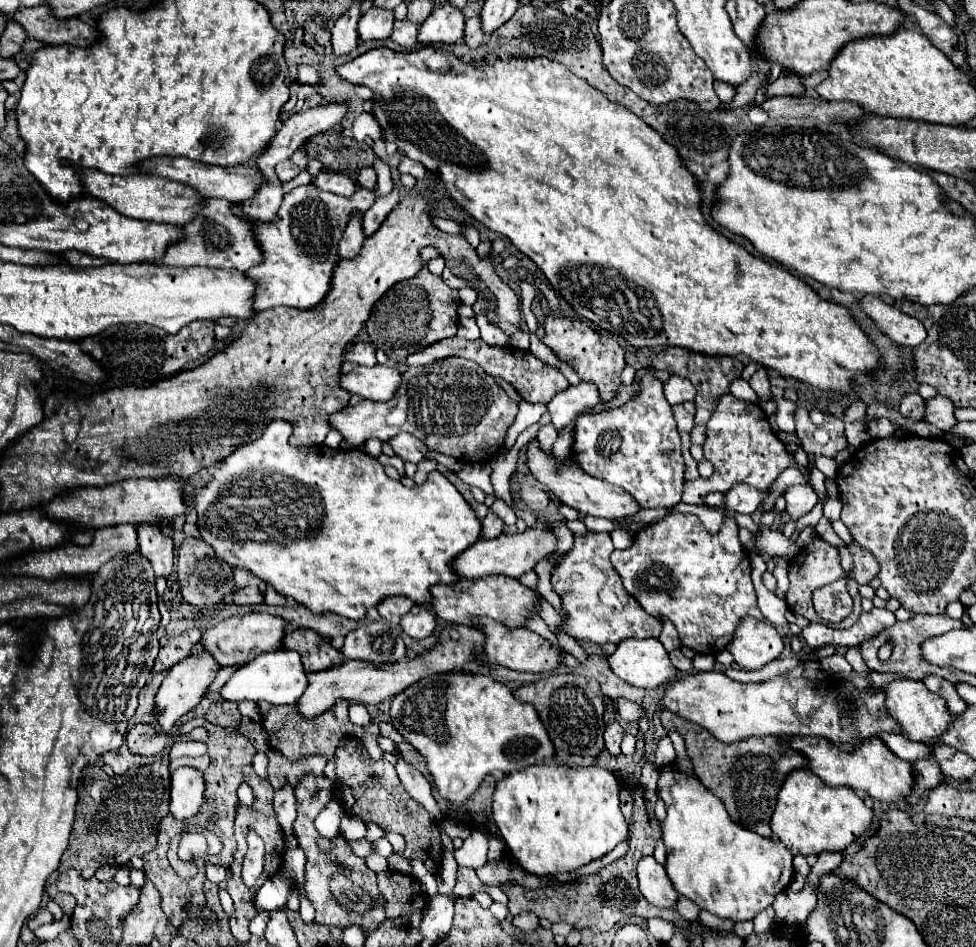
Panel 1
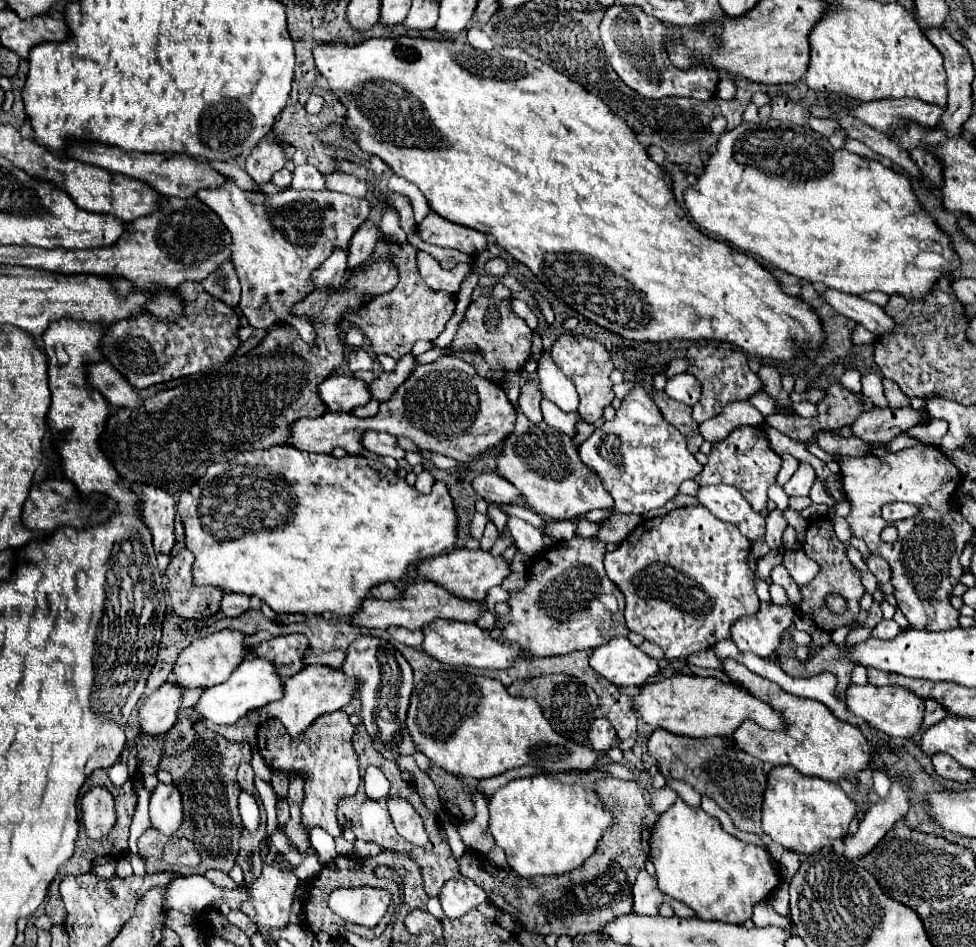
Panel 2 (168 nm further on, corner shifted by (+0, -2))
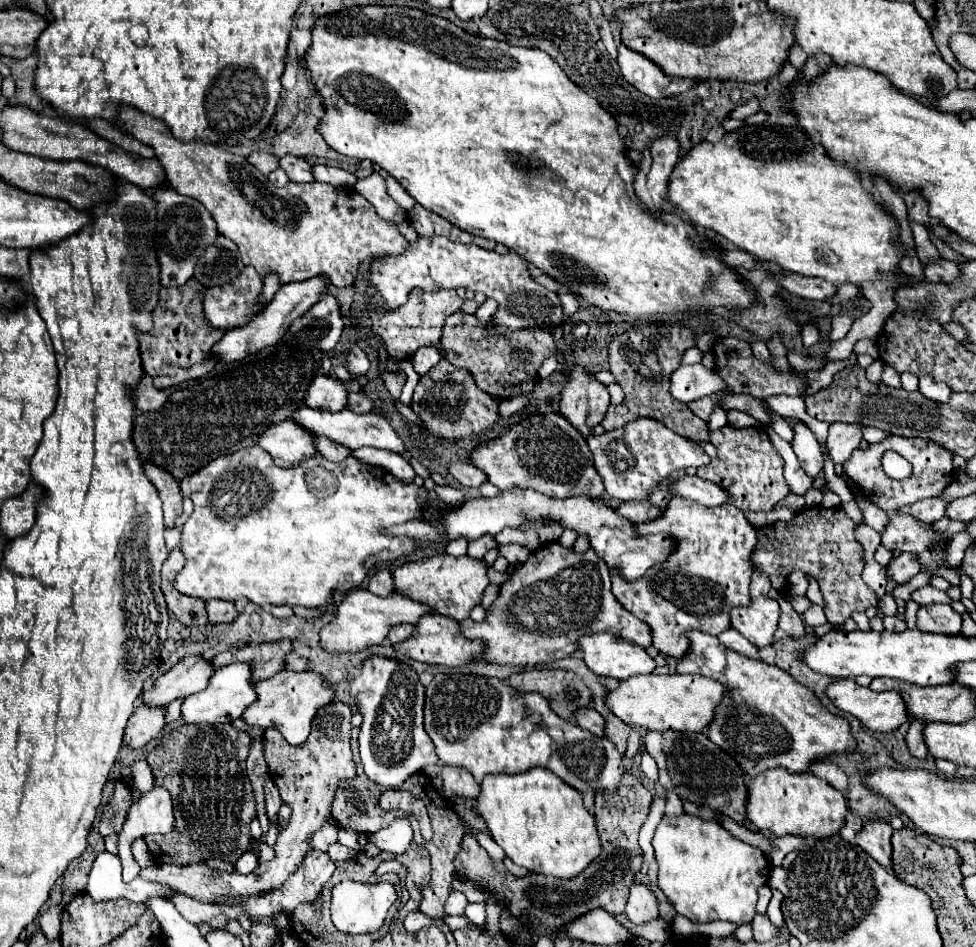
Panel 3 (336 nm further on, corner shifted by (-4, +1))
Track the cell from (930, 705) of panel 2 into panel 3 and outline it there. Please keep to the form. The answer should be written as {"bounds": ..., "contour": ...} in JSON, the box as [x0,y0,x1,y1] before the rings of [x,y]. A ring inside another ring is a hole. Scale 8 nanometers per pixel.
{"bounds":[906,721,928,759],"contour":[[[912,721],[908,735],[906,735],[906,747],[908,747],[910,755],[914,755],[916,759],[924,759],[928,755],[928,749],[926,749],[924,739],[922,739],[922,729],[924,729],[924,723]]]}

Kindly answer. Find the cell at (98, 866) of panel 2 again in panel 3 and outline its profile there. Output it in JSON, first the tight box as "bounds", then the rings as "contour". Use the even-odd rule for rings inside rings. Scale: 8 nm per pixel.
{"bounds":[86,851,172,903],"contour":[[[102,851],[96,859],[94,859],[94,865],[92,865],[92,871],[90,871],[90,877],[88,877],[88,885],[86,885],[86,895],[92,897],[92,901],[110,901],[110,899],[128,899],[128,901],[136,901],[136,903],[142,903],[144,897],[168,897],[172,891],[160,883],[148,883],[144,879],[134,879],[132,883],[124,883],[122,877],[120,877],[120,857],[108,853],[108,851]]]}

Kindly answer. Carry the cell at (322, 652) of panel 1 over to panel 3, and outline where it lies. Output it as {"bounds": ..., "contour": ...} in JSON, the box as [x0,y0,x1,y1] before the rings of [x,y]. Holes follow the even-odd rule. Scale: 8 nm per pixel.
{"bounds":[210,641,292,681],"contour":[[[274,641],[262,645],[246,645],[242,649],[226,649],[224,653],[214,655],[210,661],[212,667],[224,667],[228,663],[248,663],[252,669],[252,681],[270,679],[284,669],[284,657],[292,651],[288,641]]]}

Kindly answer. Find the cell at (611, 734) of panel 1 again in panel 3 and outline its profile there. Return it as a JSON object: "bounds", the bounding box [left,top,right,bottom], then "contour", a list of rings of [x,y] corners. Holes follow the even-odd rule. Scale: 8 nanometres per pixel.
{"bounds":[574,709,604,735],"contour":[[[576,709],[574,717],[582,729],[594,735],[604,735],[604,719],[600,717],[600,713],[596,713],[596,709]]]}

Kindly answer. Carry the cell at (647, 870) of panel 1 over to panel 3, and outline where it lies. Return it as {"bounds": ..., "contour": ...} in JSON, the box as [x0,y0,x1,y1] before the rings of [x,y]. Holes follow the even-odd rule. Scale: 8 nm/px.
{"bounds":[624,885,658,925],"contour":[[[632,885],[624,913],[636,925],[648,923],[658,917],[658,901],[646,885]]]}

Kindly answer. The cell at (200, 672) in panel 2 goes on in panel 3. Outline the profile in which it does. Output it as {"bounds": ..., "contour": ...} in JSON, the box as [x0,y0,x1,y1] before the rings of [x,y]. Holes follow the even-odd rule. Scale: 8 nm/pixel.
{"bounds":[142,655,214,707],"contour":[[[188,655],[168,673],[160,675],[150,691],[142,693],[142,701],[150,707],[164,707],[174,699],[186,699],[208,685],[208,677],[214,673],[212,665],[200,655]]]}

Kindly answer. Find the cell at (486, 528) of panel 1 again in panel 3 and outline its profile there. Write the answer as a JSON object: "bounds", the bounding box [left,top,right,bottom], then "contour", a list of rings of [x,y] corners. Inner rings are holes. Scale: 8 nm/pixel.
{"bounds":[466,537,498,559],"contour":[[[482,537],[480,541],[472,541],[472,545],[468,545],[468,553],[466,555],[472,557],[472,559],[484,559],[484,553],[488,549],[494,549],[494,547],[498,547],[494,537]]]}

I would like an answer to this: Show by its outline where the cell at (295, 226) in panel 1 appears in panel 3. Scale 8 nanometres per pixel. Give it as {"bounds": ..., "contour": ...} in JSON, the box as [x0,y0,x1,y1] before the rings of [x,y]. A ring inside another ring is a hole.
{"bounds":[116,105,408,287],"contour":[[[120,105],[116,125],[124,133],[132,135],[140,143],[154,149],[156,159],[166,169],[166,177],[172,183],[170,187],[182,195],[200,201],[212,213],[218,231],[238,245],[242,261],[246,265],[252,265],[262,277],[270,271],[276,271],[284,285],[292,281],[306,281],[320,273],[328,273],[336,287],[348,287],[354,285],[360,261],[380,257],[380,255],[400,253],[400,249],[408,247],[408,241],[398,233],[396,225],[380,219],[374,207],[352,189],[336,189],[332,185],[318,183],[318,181],[310,181],[310,183],[290,181],[286,187],[278,189],[258,169],[254,169],[254,165],[246,161],[246,157],[218,149],[208,141],[196,141],[196,139],[188,143],[180,141],[170,133],[168,125],[162,119],[144,115],[138,109],[128,105]]]}

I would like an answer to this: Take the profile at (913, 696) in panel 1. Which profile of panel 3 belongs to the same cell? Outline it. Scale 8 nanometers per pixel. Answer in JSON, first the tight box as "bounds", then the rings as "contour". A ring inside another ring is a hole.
{"bounds":[824,679,908,731],"contour":[[[836,679],[826,687],[824,693],[840,711],[854,715],[870,731],[896,731],[902,723],[908,721],[904,701],[900,701],[898,693],[892,693],[892,691],[874,693],[870,687],[858,685],[854,679]]]}

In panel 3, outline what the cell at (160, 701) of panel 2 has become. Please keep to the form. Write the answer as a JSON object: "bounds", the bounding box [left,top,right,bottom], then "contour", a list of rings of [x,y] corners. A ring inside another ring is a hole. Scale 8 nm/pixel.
{"bounds":[124,705,166,749],"contour":[[[138,705],[124,727],[124,745],[130,749],[142,749],[148,741],[156,739],[164,729],[166,709],[148,709]]]}

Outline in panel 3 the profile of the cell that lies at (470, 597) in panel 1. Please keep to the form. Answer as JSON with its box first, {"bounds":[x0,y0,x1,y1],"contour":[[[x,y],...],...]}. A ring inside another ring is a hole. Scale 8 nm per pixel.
{"bounds":[320,589,428,653],"contour":[[[354,589],[338,605],[336,617],[322,627],[320,647],[328,653],[358,653],[366,647],[380,645],[386,639],[390,627],[398,623],[414,625],[424,613],[428,613],[428,609],[424,609],[424,605],[416,605],[416,601],[408,601],[408,597],[400,597],[396,593],[388,597],[376,597],[366,589]]]}

